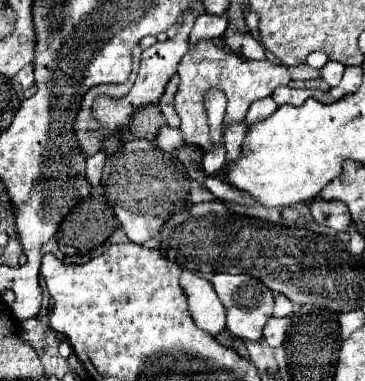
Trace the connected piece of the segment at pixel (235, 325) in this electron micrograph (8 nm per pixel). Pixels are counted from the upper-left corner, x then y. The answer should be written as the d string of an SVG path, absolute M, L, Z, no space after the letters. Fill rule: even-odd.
M215 274L211 280L215 292L219 294L223 306L227 308L227 330L235 338L257 342L263 336L263 326L267 324L267 316L273 312L273 292L267 286L261 286L257 278L249 278L247 274Z

